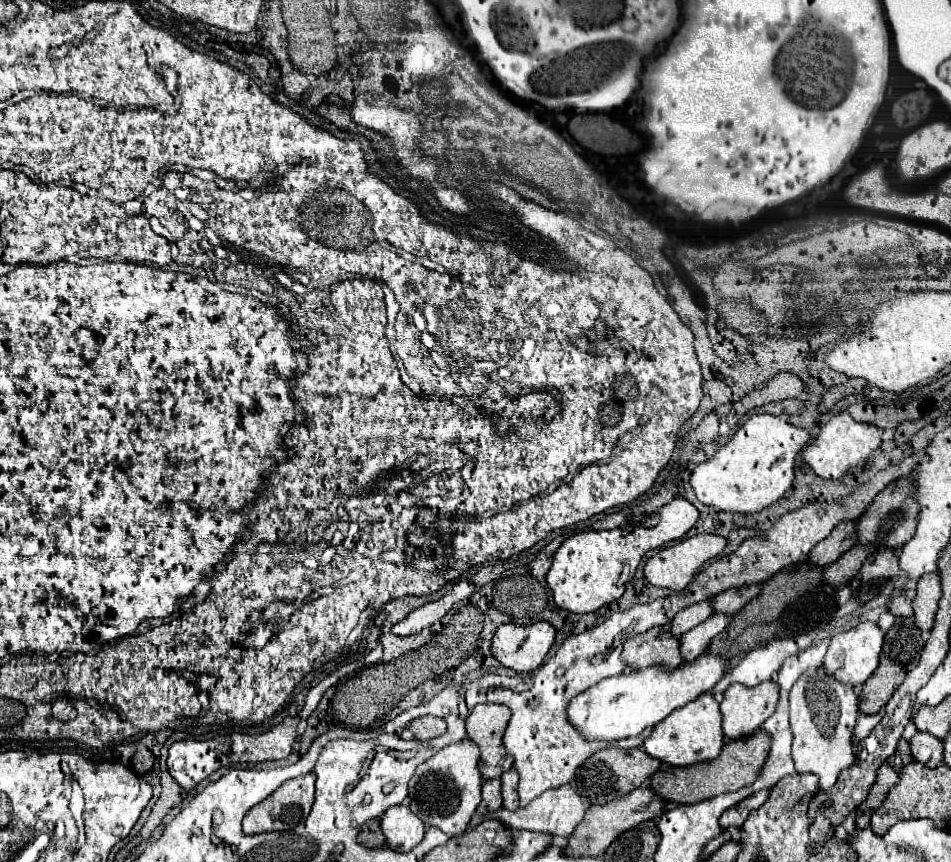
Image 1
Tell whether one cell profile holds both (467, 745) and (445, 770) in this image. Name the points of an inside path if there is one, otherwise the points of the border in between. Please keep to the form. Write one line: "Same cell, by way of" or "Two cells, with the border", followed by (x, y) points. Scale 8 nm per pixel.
Same cell, by way of (444, 765)

